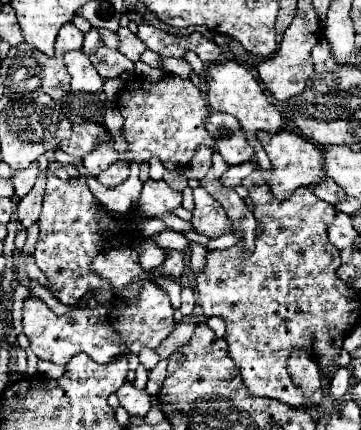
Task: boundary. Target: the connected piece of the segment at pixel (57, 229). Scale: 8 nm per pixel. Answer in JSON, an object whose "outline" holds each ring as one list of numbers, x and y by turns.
{"outline":[[53,172,47,174,45,184,45,198,43,198,43,210,39,218,39,230,41,238,35,248,35,262,47,276,47,280,55,288,55,298,59,298,63,304,75,304,85,292,89,290,111,290,111,282,107,278,101,278,91,270,91,264,95,256,116,244,129,247,135,241,135,230,141,222,141,216,137,210,129,210,123,216,117,216,115,212,107,210,89,190,87,178,59,178]]}

